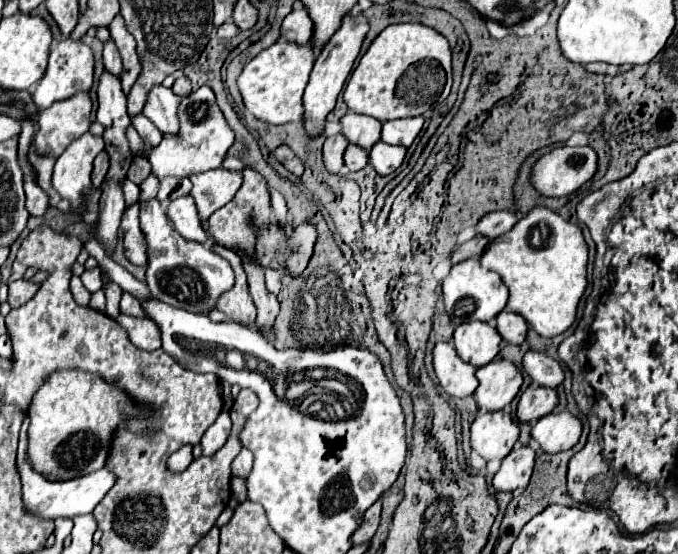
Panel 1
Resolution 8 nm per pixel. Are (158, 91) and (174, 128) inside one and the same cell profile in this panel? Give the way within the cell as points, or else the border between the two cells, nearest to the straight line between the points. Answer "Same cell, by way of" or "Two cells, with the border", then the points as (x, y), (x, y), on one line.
Same cell, by way of (170, 111)

